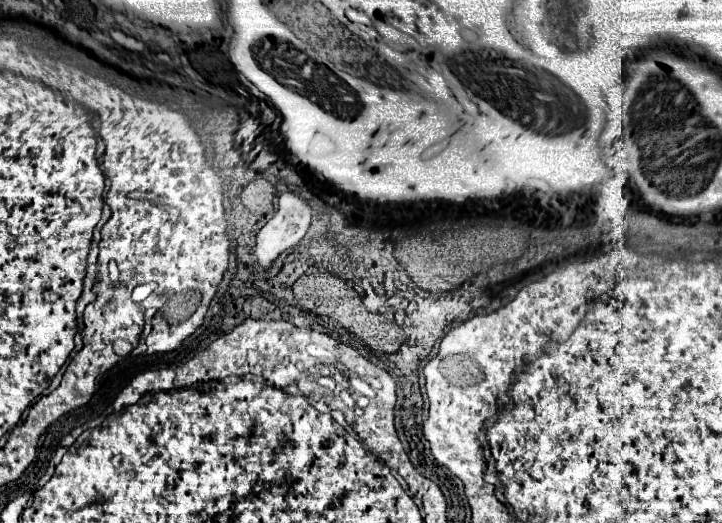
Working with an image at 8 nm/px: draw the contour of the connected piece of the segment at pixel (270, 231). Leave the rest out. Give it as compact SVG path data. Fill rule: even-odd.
M283 192L277 200L277 210L273 218L259 230L257 244L253 248L253 258L263 268L287 248L299 244L311 224L309 204L293 192Z

